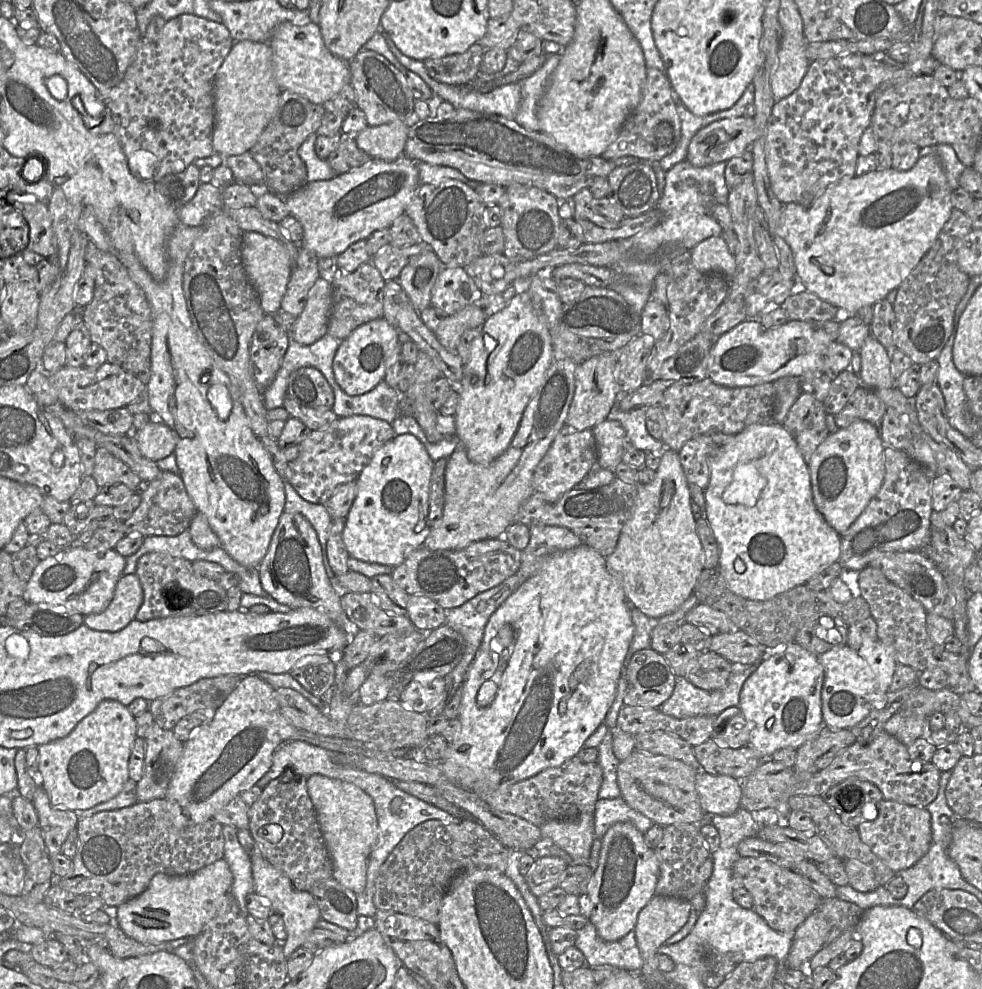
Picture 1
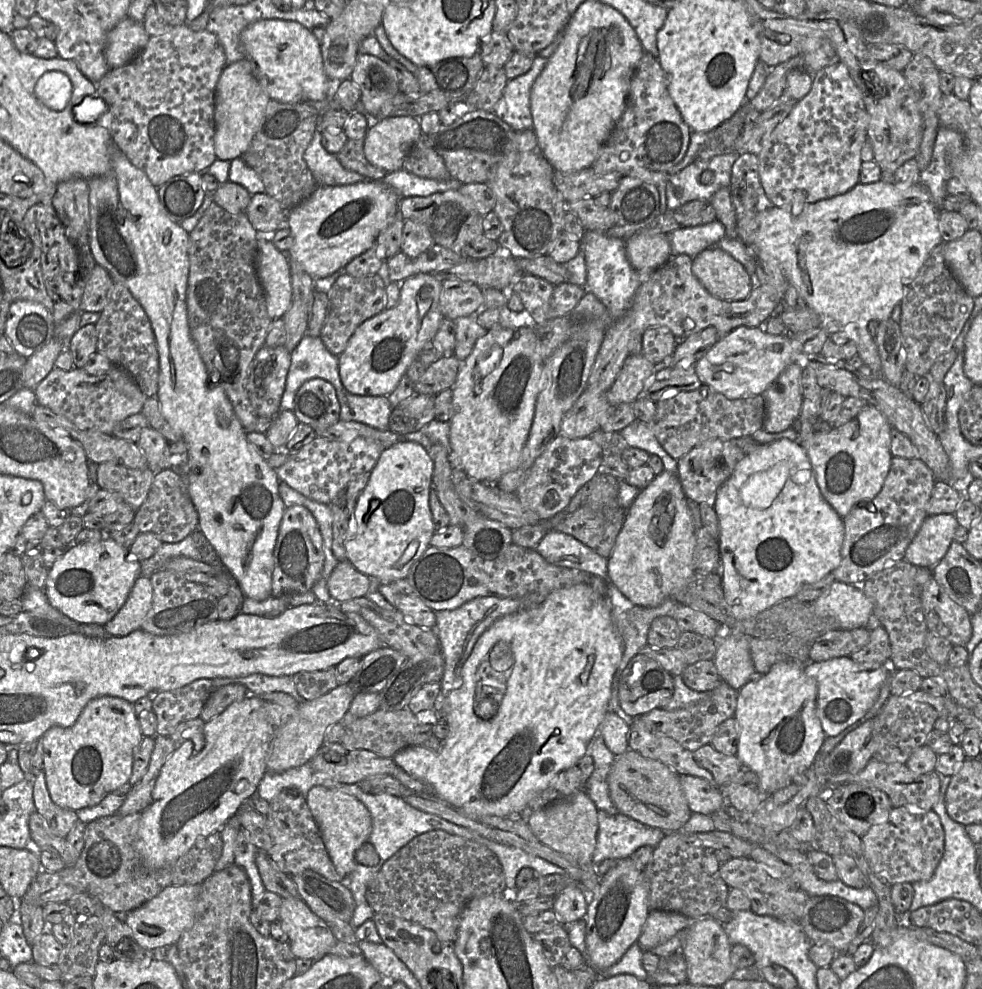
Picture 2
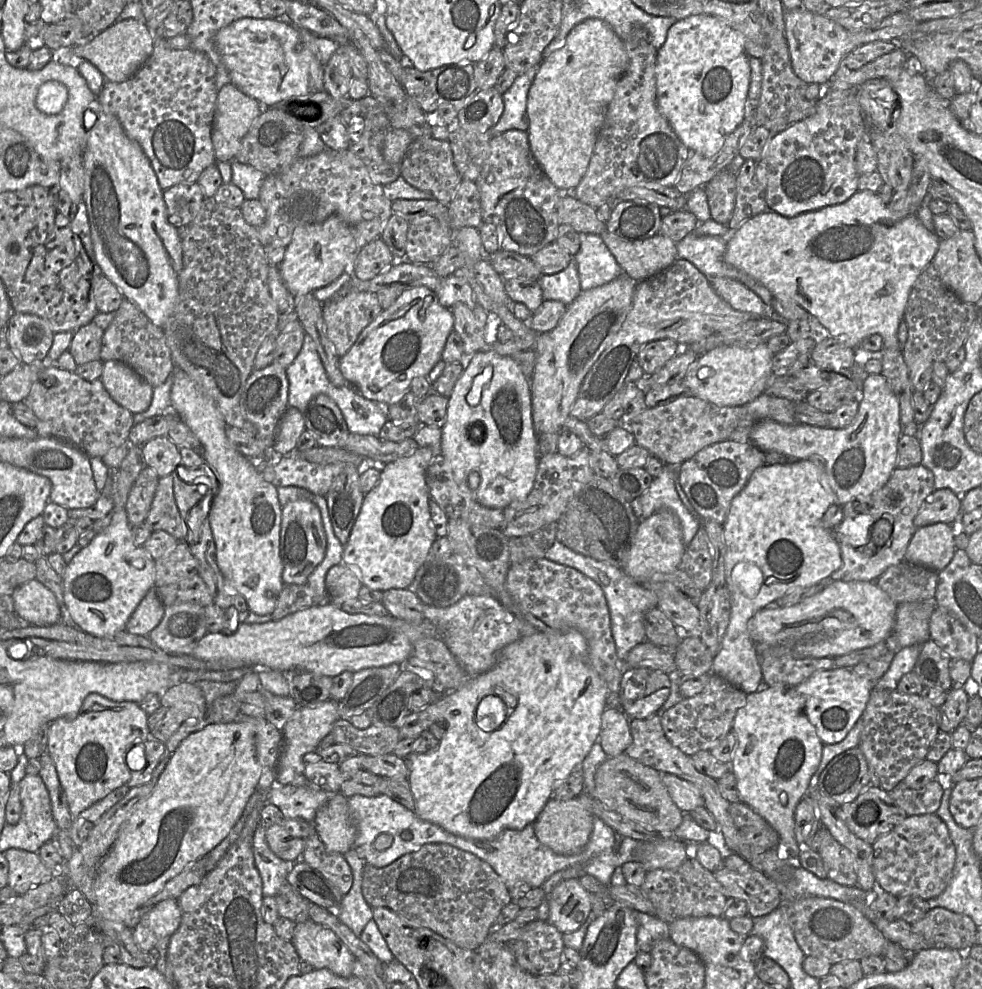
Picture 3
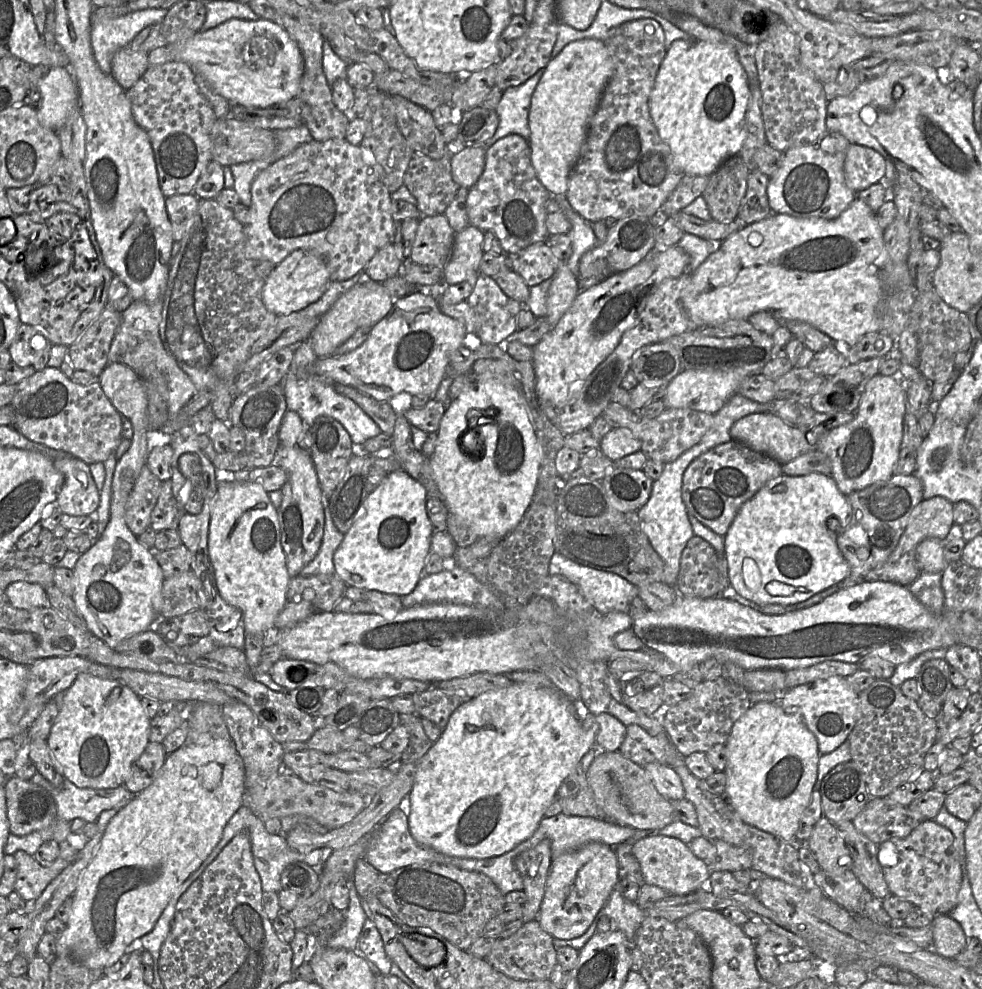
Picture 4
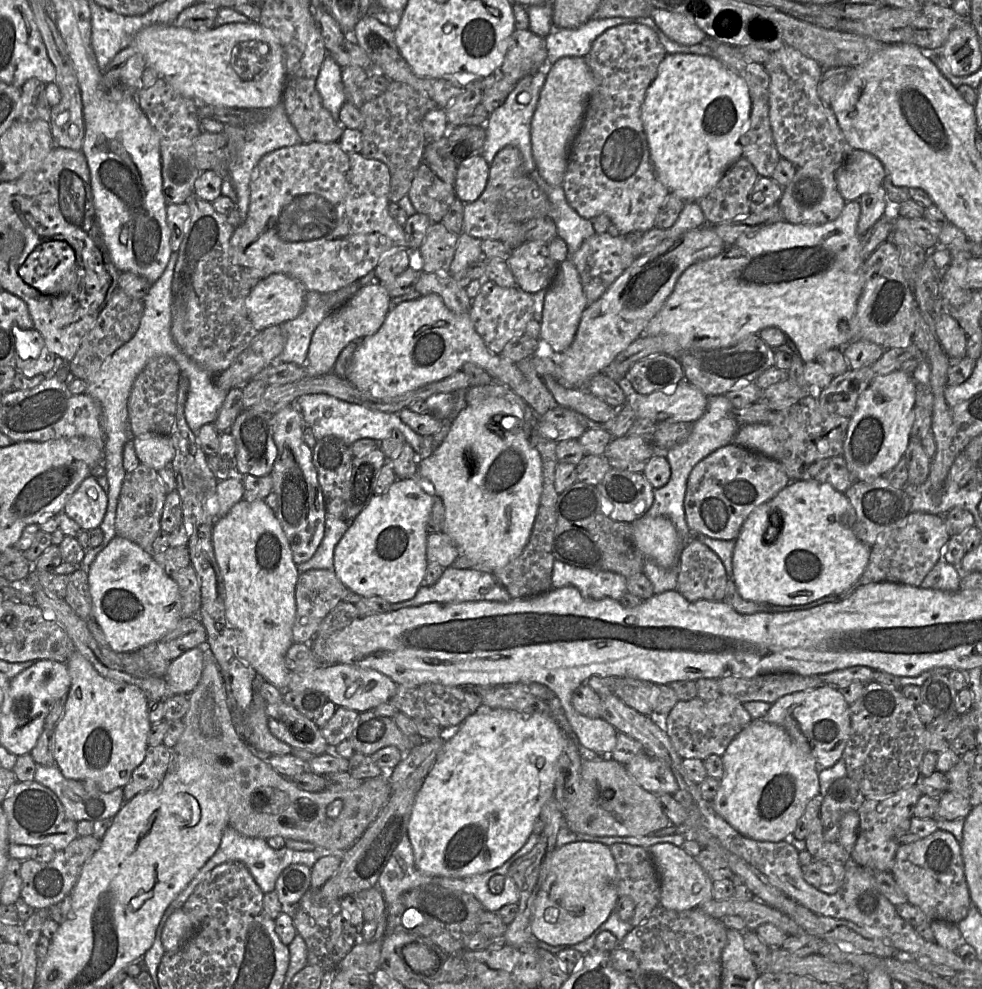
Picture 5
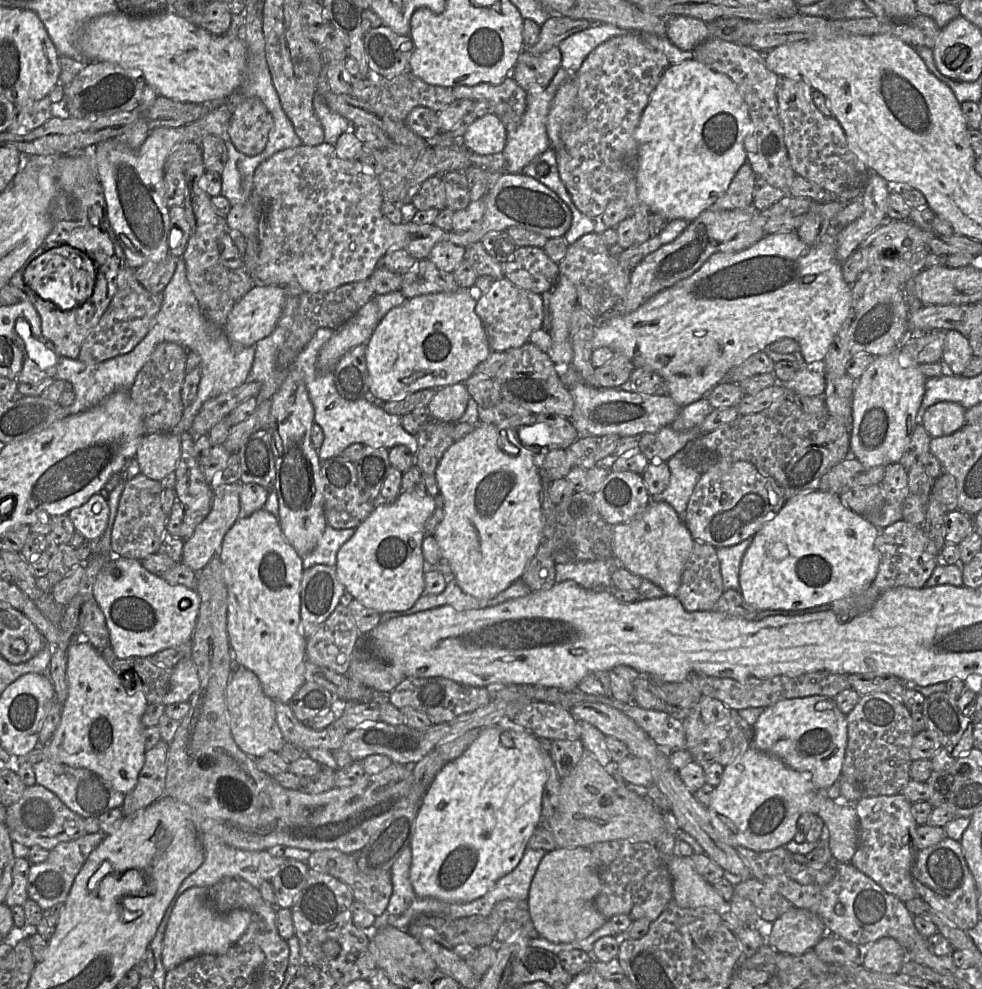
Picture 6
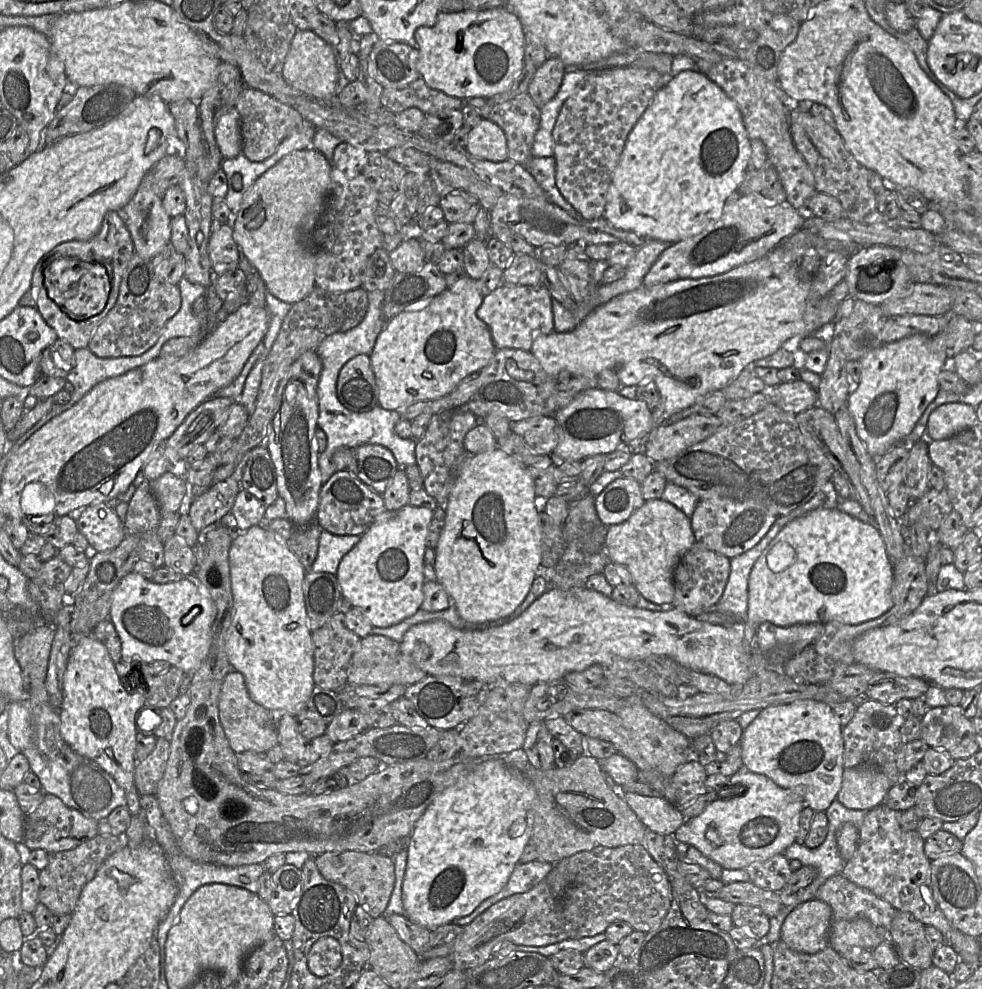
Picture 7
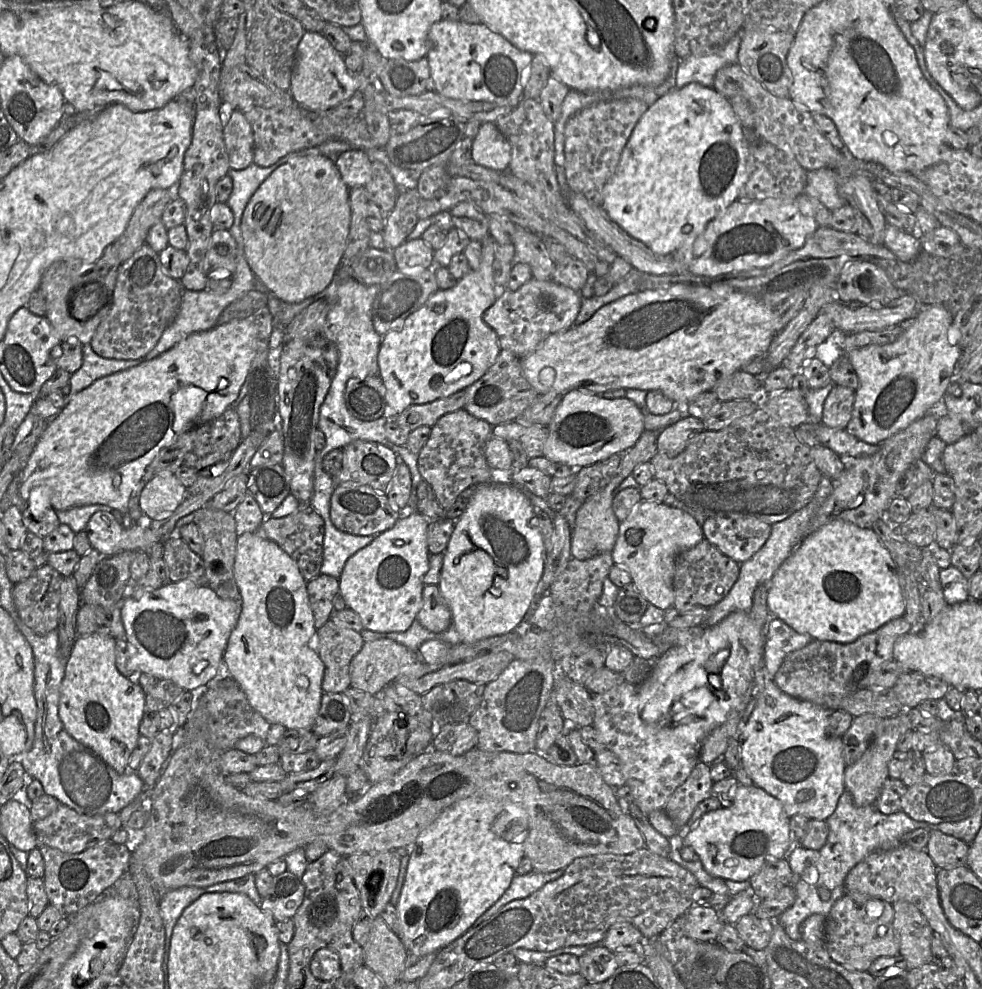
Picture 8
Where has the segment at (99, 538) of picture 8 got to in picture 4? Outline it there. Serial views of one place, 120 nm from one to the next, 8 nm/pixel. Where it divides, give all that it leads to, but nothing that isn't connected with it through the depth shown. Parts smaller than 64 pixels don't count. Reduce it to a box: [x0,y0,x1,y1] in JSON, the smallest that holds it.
[53,455,100,516]

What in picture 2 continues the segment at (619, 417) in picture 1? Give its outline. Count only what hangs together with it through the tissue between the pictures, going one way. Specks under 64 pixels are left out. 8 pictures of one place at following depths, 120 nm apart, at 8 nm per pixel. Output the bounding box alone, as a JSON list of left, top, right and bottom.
[617,420,678,475]

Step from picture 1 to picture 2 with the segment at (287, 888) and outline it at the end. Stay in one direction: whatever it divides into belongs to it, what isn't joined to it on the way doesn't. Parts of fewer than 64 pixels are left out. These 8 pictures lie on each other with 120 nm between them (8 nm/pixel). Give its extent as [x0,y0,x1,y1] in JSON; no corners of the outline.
[278,898,337,961]

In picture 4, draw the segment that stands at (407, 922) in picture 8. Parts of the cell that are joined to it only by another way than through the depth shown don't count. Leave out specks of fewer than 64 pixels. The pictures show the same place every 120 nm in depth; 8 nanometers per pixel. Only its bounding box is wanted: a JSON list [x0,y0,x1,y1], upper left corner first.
[406,683,596,859]

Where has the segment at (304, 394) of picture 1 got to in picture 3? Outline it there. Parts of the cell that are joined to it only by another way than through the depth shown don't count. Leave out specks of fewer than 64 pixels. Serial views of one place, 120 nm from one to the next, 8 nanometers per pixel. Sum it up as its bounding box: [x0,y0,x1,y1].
[302,395,349,447]

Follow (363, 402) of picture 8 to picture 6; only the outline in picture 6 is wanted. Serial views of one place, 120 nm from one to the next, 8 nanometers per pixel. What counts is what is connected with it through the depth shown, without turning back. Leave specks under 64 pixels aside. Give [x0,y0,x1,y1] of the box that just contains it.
[334,345,370,400]

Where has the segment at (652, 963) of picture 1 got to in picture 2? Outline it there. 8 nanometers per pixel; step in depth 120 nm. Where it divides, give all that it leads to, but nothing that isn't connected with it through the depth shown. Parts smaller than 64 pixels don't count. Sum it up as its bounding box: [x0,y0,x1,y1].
[637,910,691,952]

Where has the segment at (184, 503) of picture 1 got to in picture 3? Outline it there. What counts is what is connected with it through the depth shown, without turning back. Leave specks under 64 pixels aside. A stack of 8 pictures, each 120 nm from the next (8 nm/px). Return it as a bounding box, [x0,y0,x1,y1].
[144,474,185,541]

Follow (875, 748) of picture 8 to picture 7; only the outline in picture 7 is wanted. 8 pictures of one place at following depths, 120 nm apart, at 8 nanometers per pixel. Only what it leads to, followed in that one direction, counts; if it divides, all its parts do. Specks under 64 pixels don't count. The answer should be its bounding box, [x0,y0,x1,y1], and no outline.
[837,766,890,810]

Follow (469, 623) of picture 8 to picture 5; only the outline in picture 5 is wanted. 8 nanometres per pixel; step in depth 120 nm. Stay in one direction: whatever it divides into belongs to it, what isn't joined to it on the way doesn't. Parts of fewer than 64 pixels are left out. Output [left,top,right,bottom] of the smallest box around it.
[416,397,542,572]

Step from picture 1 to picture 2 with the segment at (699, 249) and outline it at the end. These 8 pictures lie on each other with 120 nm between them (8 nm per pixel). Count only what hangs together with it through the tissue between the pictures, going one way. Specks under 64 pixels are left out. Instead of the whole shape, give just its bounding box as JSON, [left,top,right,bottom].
[692,246,752,300]

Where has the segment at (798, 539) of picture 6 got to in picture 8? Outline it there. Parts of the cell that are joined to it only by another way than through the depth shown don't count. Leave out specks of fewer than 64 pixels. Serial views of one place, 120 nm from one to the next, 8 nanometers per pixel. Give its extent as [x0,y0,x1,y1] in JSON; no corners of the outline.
[767,520,905,643]

